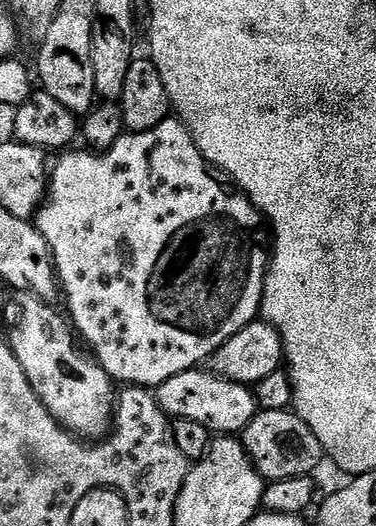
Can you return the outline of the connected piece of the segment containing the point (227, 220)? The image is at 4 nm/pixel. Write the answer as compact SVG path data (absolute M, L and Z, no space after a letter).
M177 117L165 119L156 125L156 129L124 133L116 145L112 145L112 149L101 153L89 149L74 150L67 150L55 167L53 164L48 175L46 201L39 207L36 216L38 232L44 237L50 247L50 256L54 258L54 270L58 273L58 286L64 299L66 295L65 310L69 322L81 342L91 347L89 350L93 358L110 374L115 384L157 389L164 381L168 381L168 377L176 377L176 373L192 371L205 364L216 353L216 349L224 345L224 341L259 318L268 266L268 235L264 230L264 216L250 204L248 196L227 175L211 165L204 153L196 149L196 141L192 141L188 129Z

